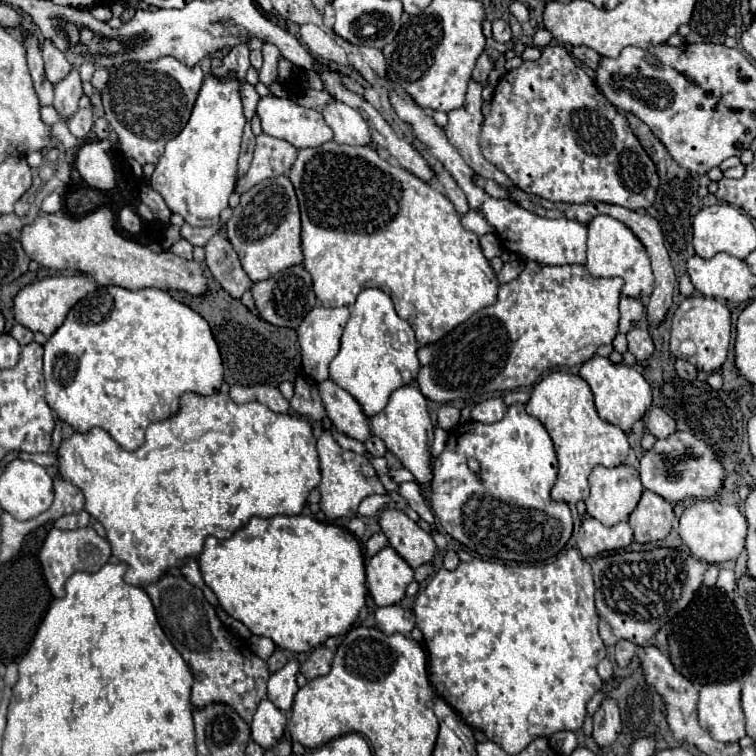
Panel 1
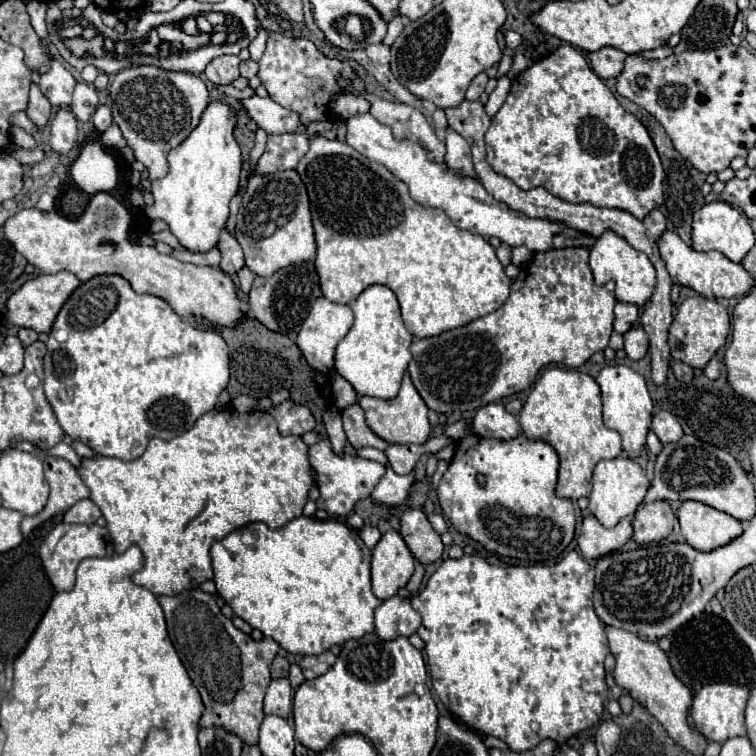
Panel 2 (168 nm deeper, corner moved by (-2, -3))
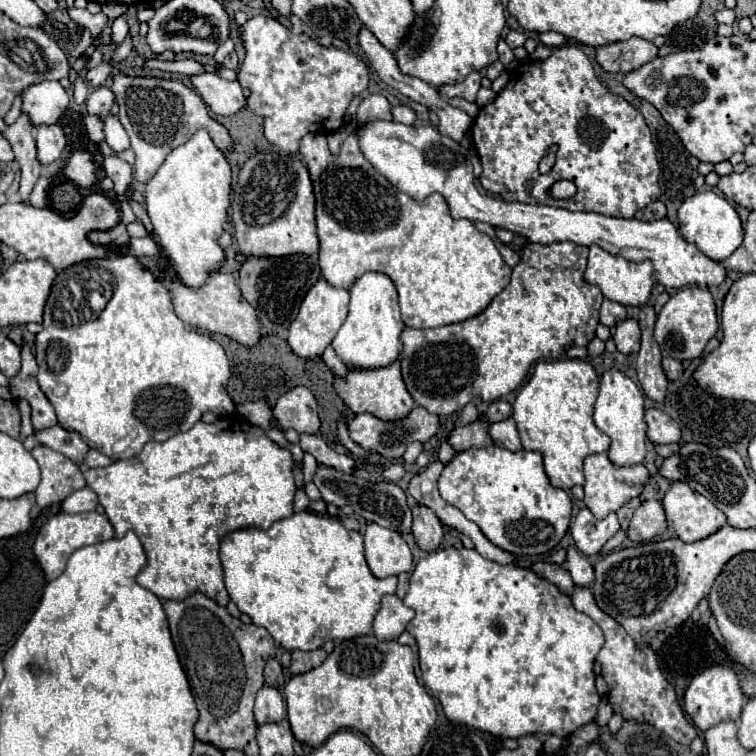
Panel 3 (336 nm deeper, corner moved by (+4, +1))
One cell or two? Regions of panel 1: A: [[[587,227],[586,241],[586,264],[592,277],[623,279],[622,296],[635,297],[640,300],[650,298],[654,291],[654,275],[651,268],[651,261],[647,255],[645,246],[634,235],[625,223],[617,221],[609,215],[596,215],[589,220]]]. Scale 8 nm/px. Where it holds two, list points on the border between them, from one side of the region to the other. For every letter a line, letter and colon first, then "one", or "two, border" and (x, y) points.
A: one

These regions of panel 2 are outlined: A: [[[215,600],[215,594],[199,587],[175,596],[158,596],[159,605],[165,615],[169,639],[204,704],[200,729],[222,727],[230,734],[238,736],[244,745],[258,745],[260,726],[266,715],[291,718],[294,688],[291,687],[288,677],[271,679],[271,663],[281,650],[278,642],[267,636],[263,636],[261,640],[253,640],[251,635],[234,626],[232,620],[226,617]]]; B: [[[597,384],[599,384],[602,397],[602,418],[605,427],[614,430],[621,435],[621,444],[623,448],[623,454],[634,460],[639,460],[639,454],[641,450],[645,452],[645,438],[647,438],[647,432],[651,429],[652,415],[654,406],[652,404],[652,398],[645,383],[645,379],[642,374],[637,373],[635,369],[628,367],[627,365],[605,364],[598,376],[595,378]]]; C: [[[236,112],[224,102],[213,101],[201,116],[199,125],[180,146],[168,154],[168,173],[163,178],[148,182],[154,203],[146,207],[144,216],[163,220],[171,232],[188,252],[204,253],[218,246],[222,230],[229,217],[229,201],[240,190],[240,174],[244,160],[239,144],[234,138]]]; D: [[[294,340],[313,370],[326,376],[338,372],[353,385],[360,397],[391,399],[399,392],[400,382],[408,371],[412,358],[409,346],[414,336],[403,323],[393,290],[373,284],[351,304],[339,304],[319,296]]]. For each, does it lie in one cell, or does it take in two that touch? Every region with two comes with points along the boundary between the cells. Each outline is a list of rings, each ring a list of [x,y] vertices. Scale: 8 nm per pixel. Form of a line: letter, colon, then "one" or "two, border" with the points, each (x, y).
A: two, border (272, 679), (262, 699), (262, 709), (266, 714)
B: one
C: one
D: two, border (350, 304), (353, 323), (336, 344), (333, 356), (334, 370)

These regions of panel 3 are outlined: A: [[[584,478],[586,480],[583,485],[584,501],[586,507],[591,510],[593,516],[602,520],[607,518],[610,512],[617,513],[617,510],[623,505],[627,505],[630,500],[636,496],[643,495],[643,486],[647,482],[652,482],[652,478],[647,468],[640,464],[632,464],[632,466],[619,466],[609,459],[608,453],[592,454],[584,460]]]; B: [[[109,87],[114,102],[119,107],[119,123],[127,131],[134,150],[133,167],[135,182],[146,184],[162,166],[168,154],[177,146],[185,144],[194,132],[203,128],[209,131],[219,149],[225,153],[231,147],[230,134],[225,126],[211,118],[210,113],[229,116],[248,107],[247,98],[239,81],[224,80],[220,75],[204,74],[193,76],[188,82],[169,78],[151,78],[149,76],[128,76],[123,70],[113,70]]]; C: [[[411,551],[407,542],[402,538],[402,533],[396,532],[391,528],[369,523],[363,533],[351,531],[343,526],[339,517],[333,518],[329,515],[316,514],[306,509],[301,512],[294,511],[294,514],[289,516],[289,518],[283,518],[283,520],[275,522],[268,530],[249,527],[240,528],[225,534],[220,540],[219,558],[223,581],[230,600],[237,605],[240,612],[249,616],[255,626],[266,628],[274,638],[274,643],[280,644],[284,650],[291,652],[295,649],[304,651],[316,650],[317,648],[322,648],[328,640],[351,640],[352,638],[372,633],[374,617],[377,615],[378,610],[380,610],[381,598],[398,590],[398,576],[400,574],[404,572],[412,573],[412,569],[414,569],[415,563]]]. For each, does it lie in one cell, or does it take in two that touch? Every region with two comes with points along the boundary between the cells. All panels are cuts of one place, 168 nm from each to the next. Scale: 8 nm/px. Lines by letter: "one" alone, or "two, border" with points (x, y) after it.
A: one
B: two, border (188, 81), (200, 97), (210, 112)
C: two, border (363, 533), (363, 553), (368, 569), (379, 578), (388, 575), (395, 575), (397, 577)

